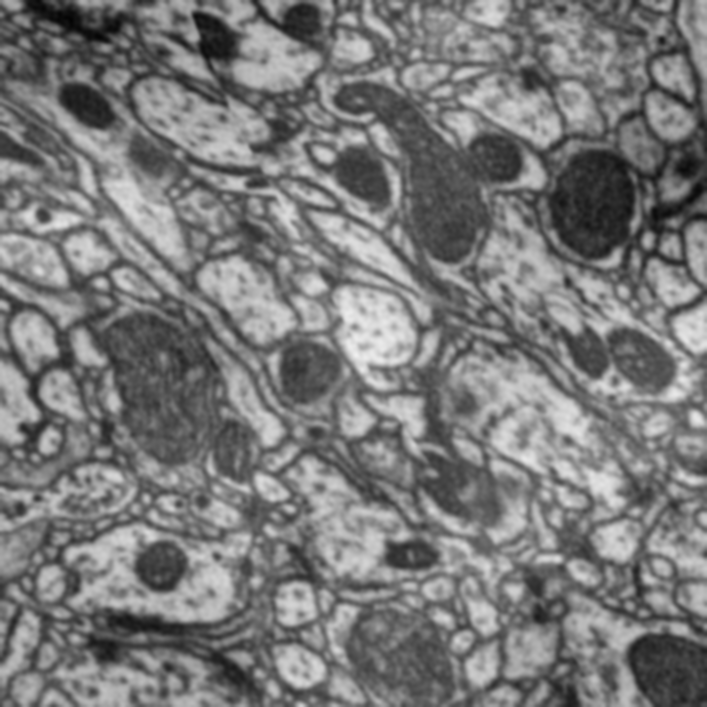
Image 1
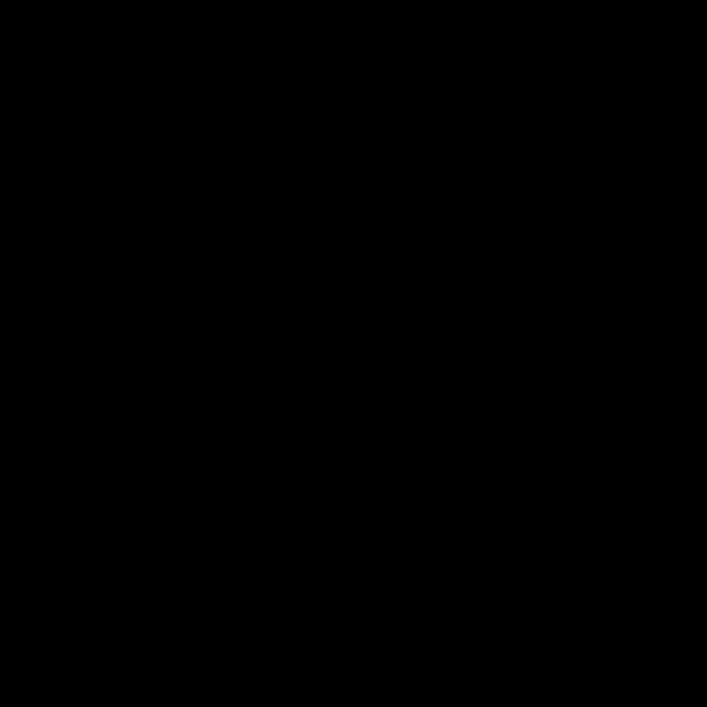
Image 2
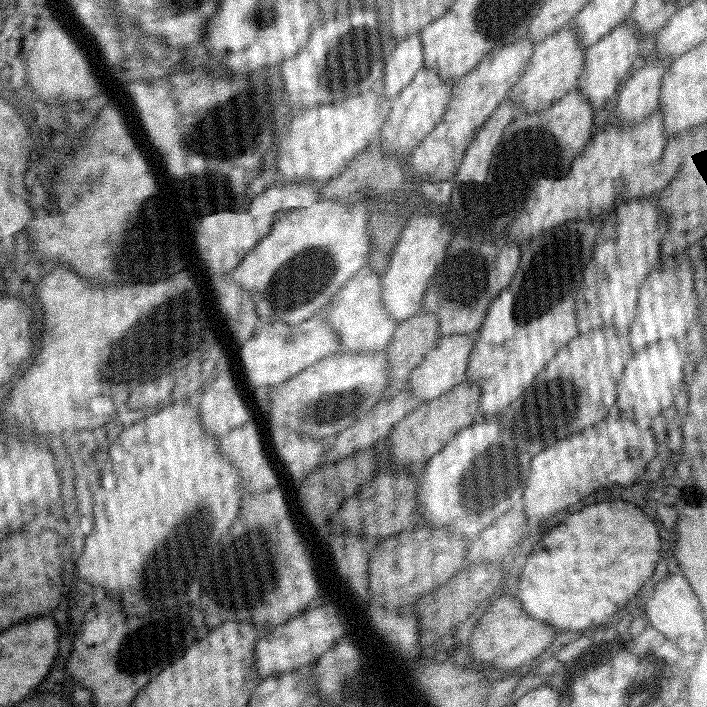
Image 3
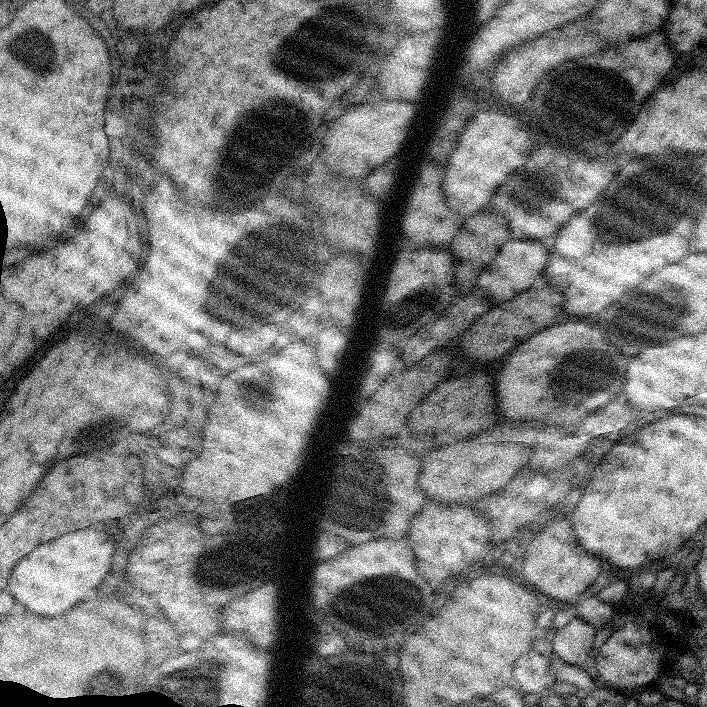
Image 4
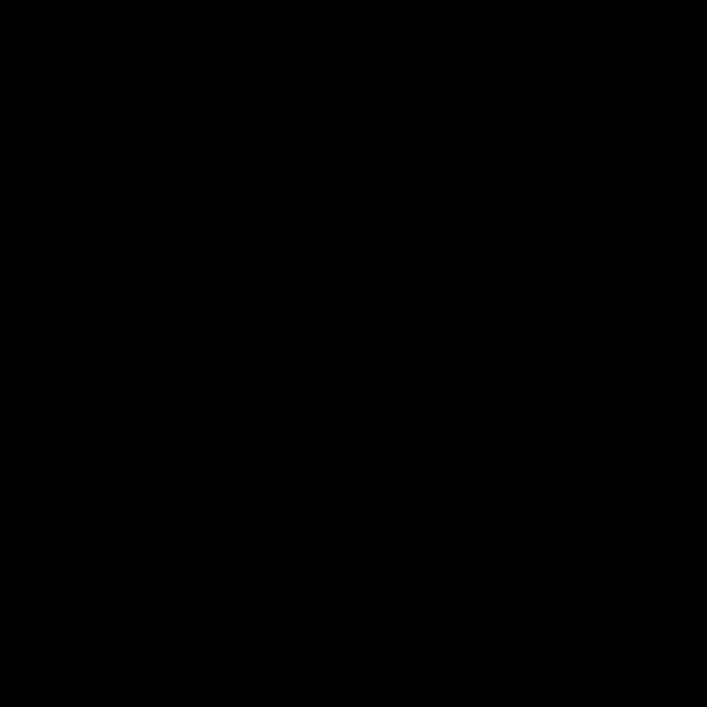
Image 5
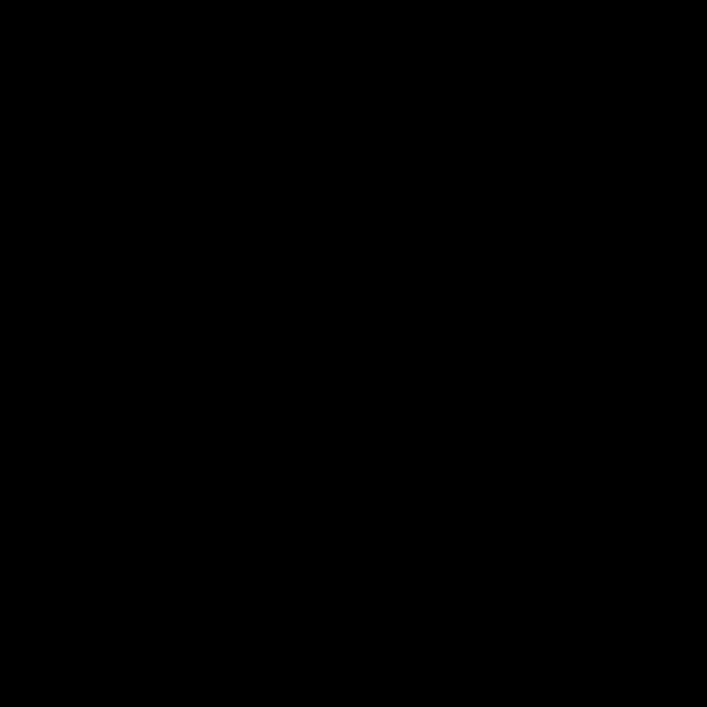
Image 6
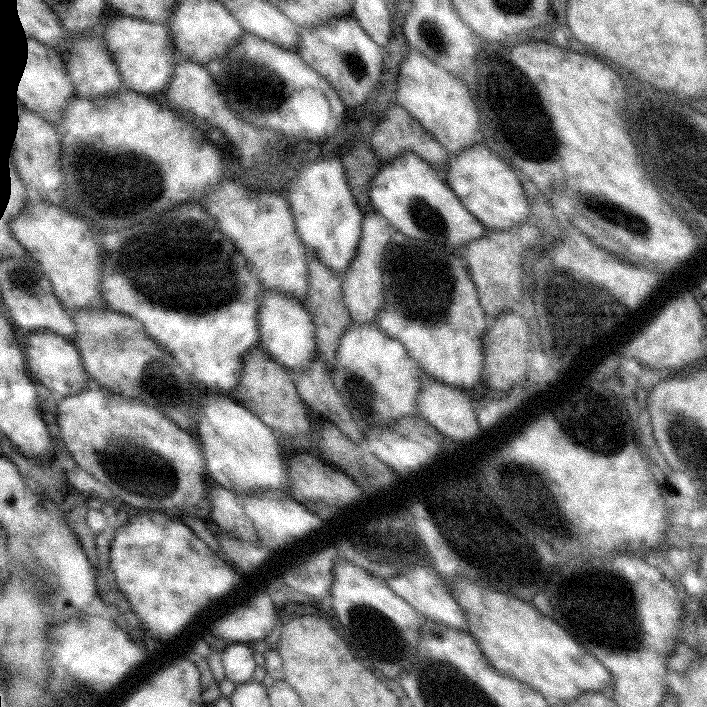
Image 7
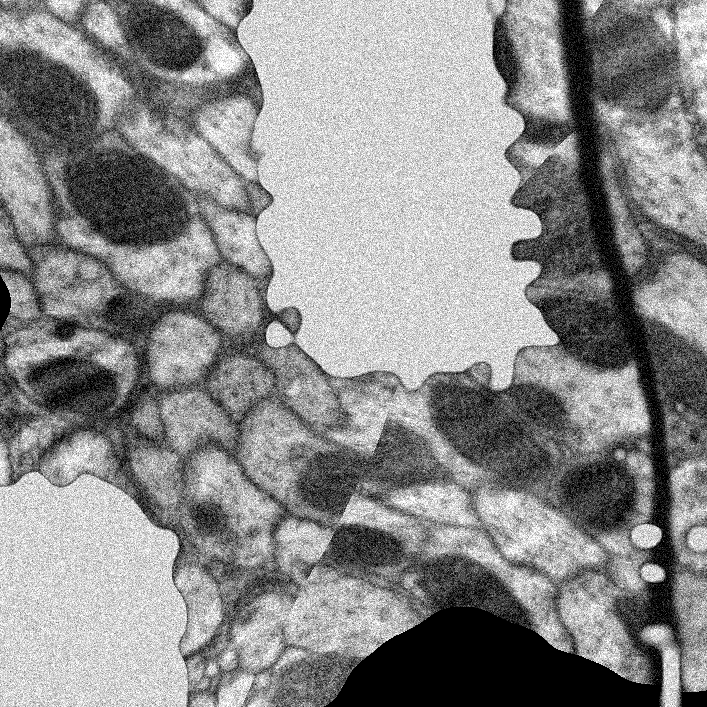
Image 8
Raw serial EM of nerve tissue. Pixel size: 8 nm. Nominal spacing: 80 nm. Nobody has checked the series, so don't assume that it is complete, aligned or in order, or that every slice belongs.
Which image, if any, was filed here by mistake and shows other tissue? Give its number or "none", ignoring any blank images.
1

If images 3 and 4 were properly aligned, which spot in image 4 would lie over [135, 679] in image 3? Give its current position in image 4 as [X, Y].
[208, 596]

